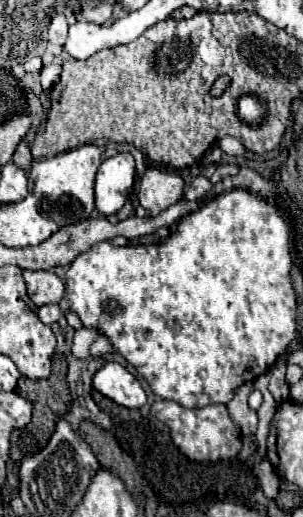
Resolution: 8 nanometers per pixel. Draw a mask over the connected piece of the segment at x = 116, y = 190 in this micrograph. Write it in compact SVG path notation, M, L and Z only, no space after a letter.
M117 154L107 158L95 180L95 208L103 216L117 214L129 198L135 178L135 160L131 154Z

